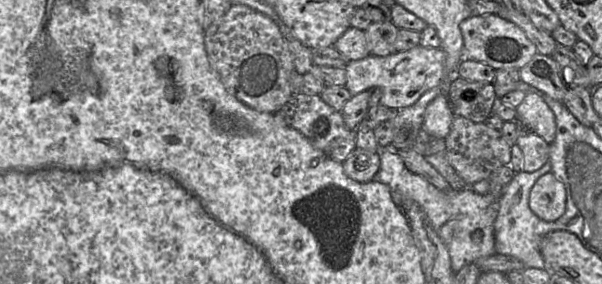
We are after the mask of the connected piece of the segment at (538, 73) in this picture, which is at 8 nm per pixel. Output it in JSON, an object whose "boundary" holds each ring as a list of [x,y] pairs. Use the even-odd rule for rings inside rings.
{"boundary":[[[538,52],[520,71],[520,79],[557,101],[563,102],[567,85],[560,77],[560,69],[556,61]]]}

